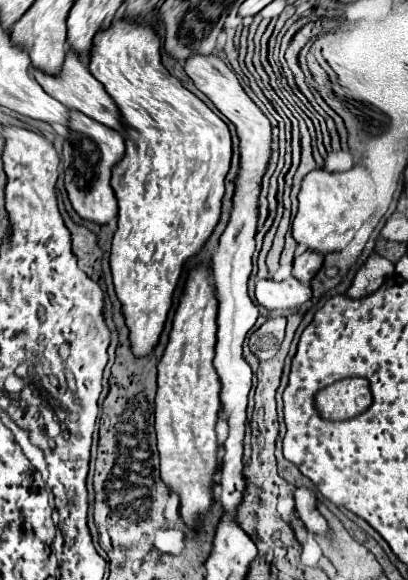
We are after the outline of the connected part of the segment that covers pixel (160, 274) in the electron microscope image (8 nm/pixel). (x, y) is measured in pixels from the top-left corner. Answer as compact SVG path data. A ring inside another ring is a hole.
M116 17L106 31L98 31L90 51L88 71L102 83L120 111L126 131L126 153L112 169L112 187L118 199L118 231L112 241L112 279L122 303L124 319L130 329L132 351L148 355L164 329L166 315L172 307L172 295L186 259L196 255L212 235L224 195L224 177L230 169L232 143L228 125L206 107L194 93L182 87L160 61L160 35L152 25Z

